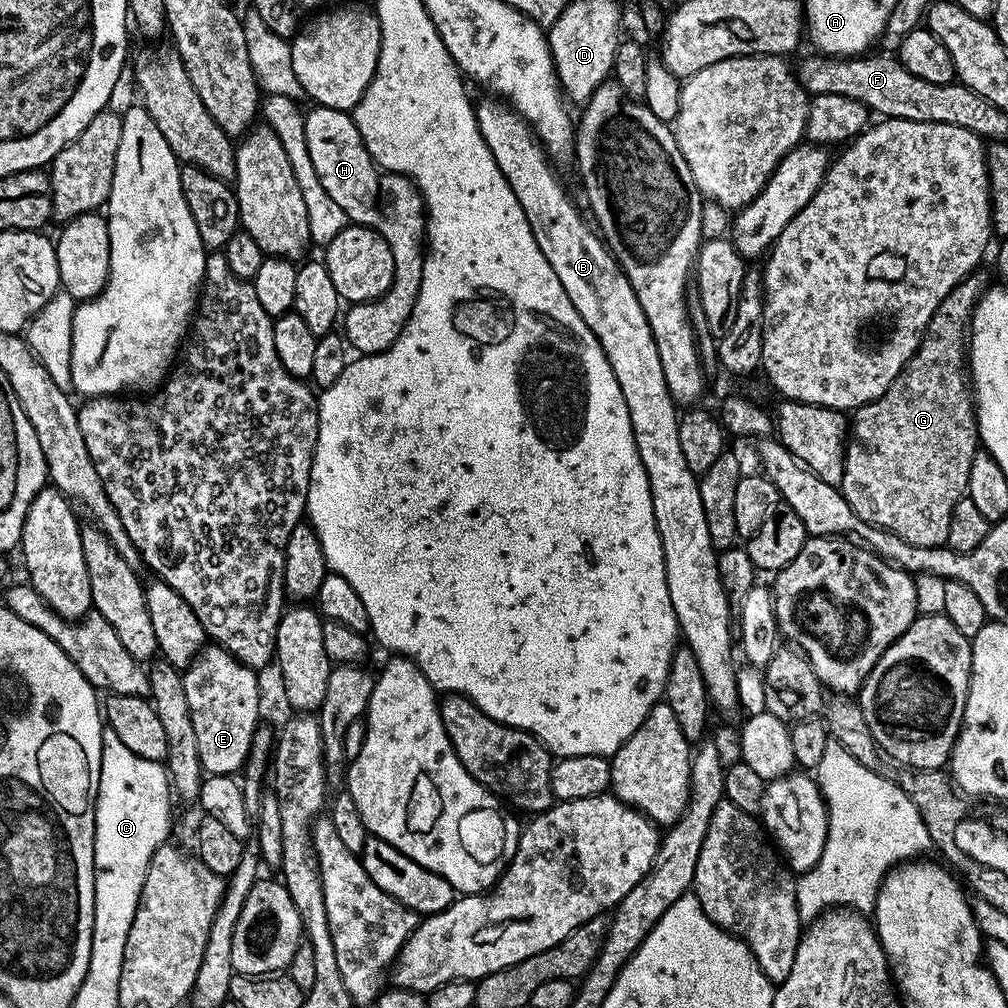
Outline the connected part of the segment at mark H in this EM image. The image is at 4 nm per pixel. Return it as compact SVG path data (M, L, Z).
M312 106L312 109L304 112L304 125L310 162L314 162L318 182L322 182L326 194L330 194L330 198L342 206L351 223L373 228L390 246L390 254L394 254L394 278L390 290L366 304L351 305L342 316L342 335L355 351L357 348L357 353L385 352L402 334L422 286L426 255L424 202L372 202L380 194L384 172L378 170L376 161L366 150L355 119L348 112Z

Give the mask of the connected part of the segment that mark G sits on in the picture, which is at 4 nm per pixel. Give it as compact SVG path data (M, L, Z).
M977 270L964 277L964 281L934 310L928 323L926 338L920 341L918 350L906 362L906 366L894 378L892 385L876 400L855 409L850 420L850 435L844 454L844 477L838 486L846 502L858 514L858 518L877 529L885 528L898 540L914 546L938 548L948 543L950 514L954 506L965 496L970 478L970 462L978 450L976 431L976 405L970 391L970 380L963 371L956 372L956 360L952 357L952 344L948 339L967 337L972 323L972 312L990 281L984 270Z

